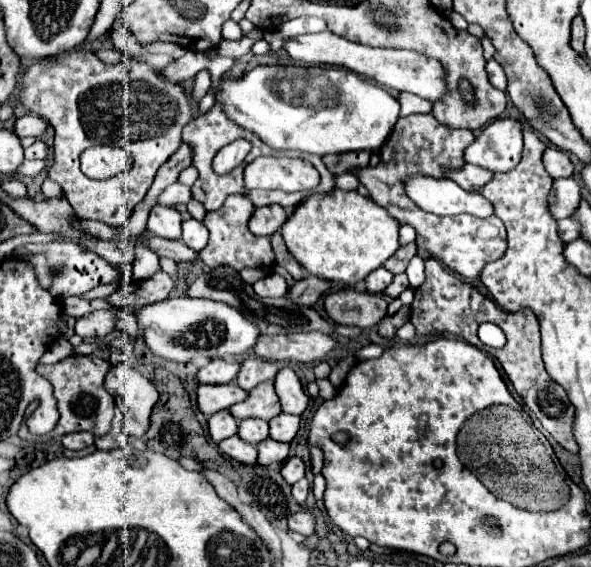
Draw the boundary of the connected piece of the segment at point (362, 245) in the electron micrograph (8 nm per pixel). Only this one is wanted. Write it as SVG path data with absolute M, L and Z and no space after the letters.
M332 189L330 193L314 193L286 221L286 211L280 205L268 205L256 209L250 219L250 231L258 237L270 237L280 227L284 243L292 257L310 273L330 283L340 283L344 287L356 287L374 269L396 253L398 243L398 223L370 197L358 191Z

